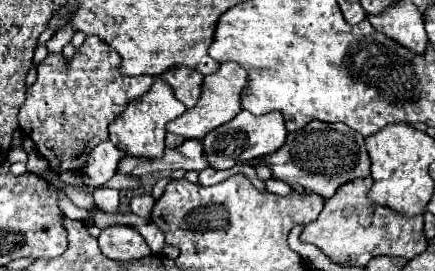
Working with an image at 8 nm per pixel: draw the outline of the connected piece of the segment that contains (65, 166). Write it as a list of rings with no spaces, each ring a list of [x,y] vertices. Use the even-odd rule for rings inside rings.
[[[87,36],[69,66],[63,54],[49,54],[37,68],[37,82],[27,90],[27,100],[19,110],[19,126],[31,136],[39,154],[49,160],[55,172],[81,170],[89,152],[107,140],[107,126],[127,108],[127,104],[149,92],[151,76],[123,76],[117,72],[121,58],[101,38]]]

